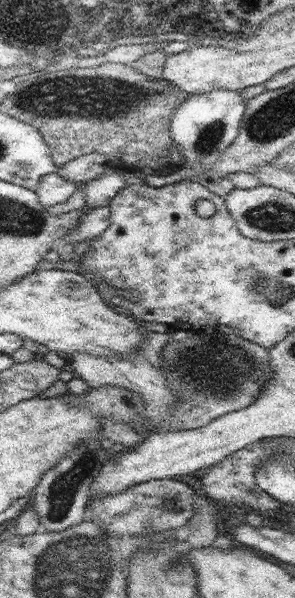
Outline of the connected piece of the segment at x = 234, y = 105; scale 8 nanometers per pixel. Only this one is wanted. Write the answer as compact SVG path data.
M212 88L206 93L189 95L173 113L170 133L171 138L185 155L185 165L203 164L210 169L239 134L242 116L247 110L247 99L239 91L228 88Z

